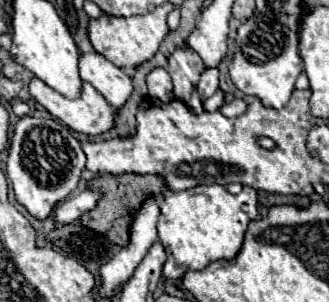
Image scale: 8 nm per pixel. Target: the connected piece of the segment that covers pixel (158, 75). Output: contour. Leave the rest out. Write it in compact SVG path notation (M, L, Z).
M157 67L153 69L149 75L147 75L147 87L149 87L149 95L167 103L167 101L173 101L175 95L173 95L173 83L171 83L171 77L165 69Z

